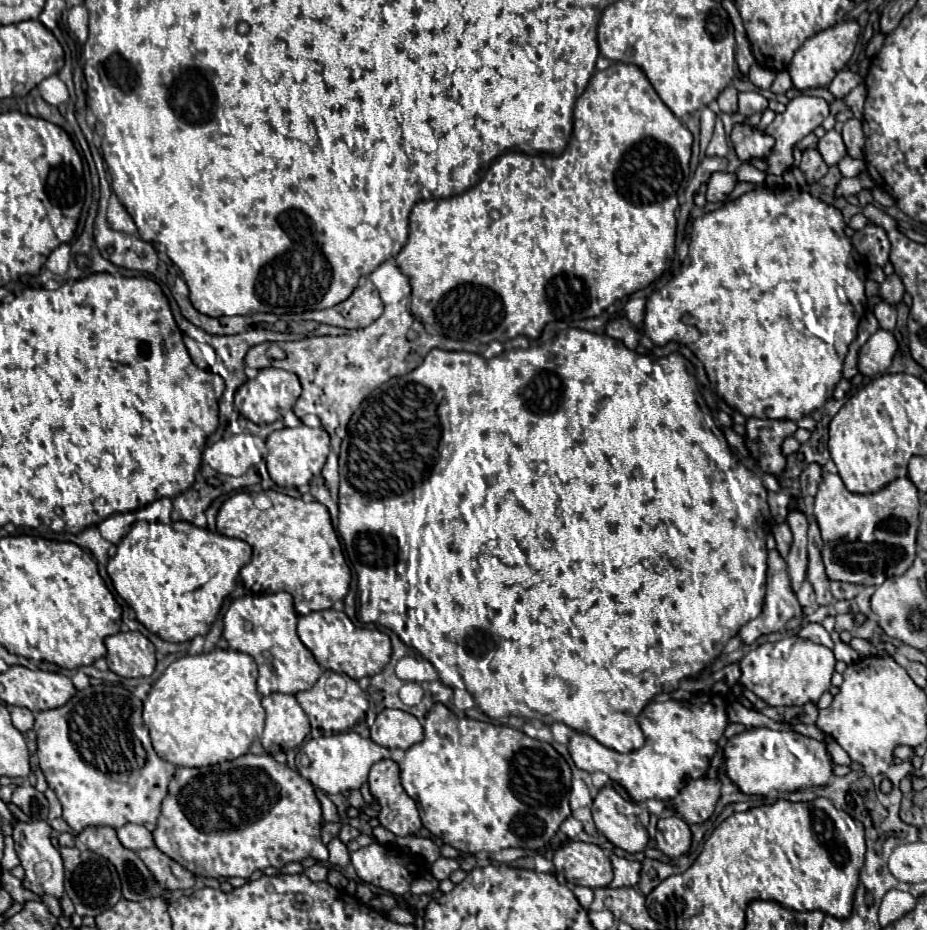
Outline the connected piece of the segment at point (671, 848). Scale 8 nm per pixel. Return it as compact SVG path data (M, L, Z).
M668 816L658 820L658 834L656 834L658 850L662 850L670 858L678 858L688 852L692 834L688 824L680 816Z

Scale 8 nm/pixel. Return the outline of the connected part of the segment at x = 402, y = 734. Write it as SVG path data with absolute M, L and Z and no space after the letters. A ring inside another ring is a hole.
M382 710L376 716L374 726L370 728L370 738L386 748L402 748L418 744L424 738L424 730L420 722L402 710Z

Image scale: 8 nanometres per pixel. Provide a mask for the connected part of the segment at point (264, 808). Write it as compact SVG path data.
M244 754L244 756L240 756L240 758L232 760L232 762L222 762L222 764L216 764L216 766L176 768L176 774L170 780L168 796L162 802L162 810L160 810L160 816L158 816L158 822L156 822L156 830L152 832L152 836L154 836L156 846L164 854L168 854L172 860L180 862L180 866L184 866L186 870L190 870L196 876L204 876L204 878L236 878L236 876L238 878L250 878L254 872L266 870L268 866L282 868L282 866L286 866L290 862L302 862L304 858L314 858L314 860L326 862L328 860L328 848L322 844L320 832L322 832L322 808L320 808L320 802L318 802L318 798L314 794L312 784L298 770L292 770L286 764L276 762L270 754L262 754L262 756Z

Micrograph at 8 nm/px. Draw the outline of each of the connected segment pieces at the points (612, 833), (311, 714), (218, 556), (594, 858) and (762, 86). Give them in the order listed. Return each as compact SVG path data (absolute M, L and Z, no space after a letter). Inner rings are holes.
M604 786L598 796L594 798L594 804L592 804L592 818L598 832L604 834L614 846L622 848L624 852L628 854L636 854L636 852L644 852L646 844L648 844L648 832L646 832L646 826L648 826L648 820L650 820L650 812L634 802L634 800L626 800L622 798L612 786Z
M326 670L310 690L296 694L298 704L308 714L311 736L318 736L320 732L336 734L350 730L368 710L366 692L352 678L346 678L348 690L340 700L330 698L324 692L324 682L328 676L330 672Z
M136 520L130 532L118 542L114 558L108 562L108 576L120 598L136 612L136 620L166 642L186 642L194 636L206 636L224 598L234 590L238 572L252 558L252 548L244 540L214 534L186 521L170 524Z
M570 842L556 850L554 868L566 882L600 888L612 882L612 864L606 852L588 842Z
M754 64L748 72L748 80L758 88L758 90L768 90L772 80L774 80L776 72L774 70L768 70L768 68L762 68L760 64Z

